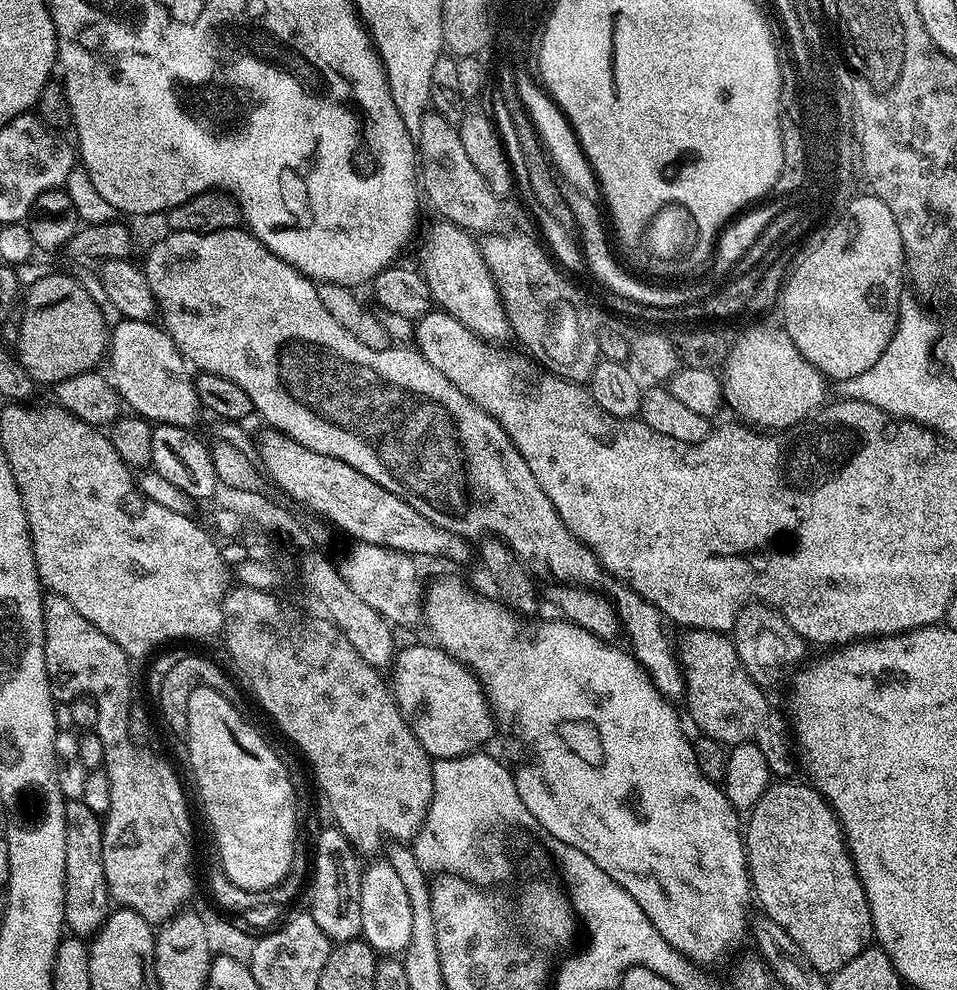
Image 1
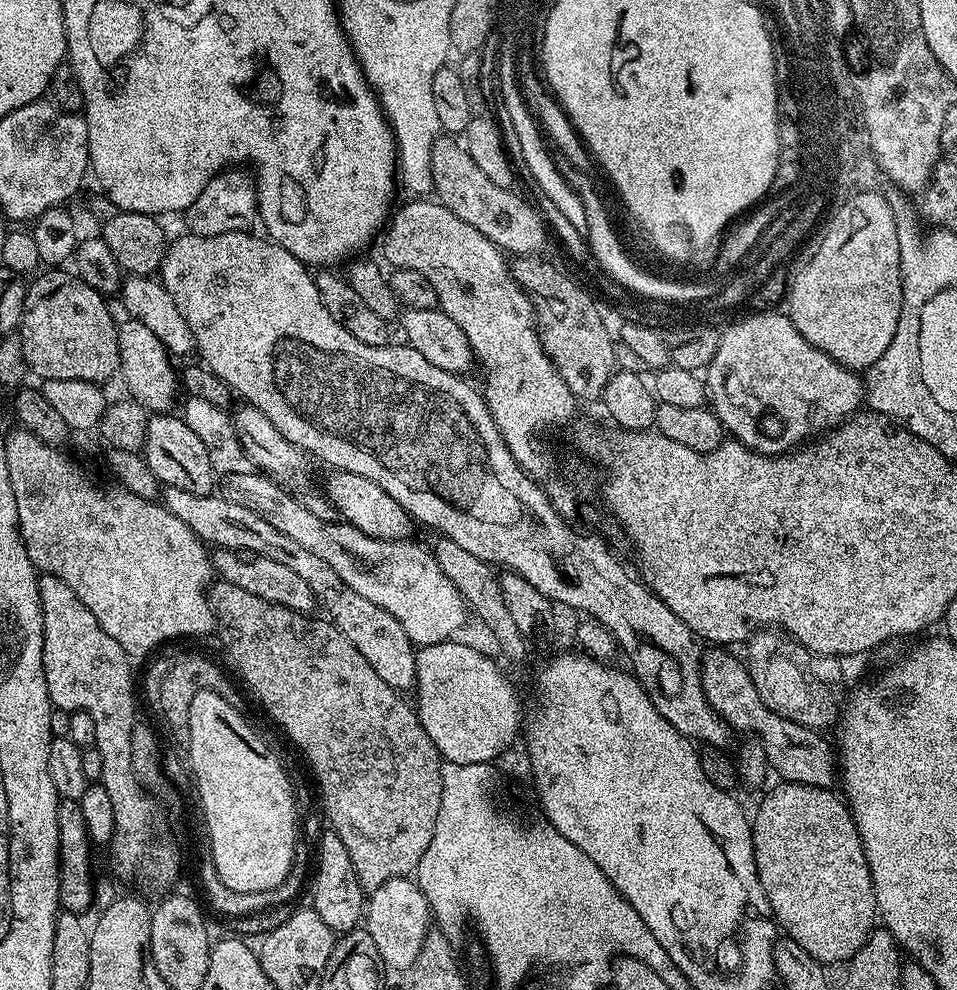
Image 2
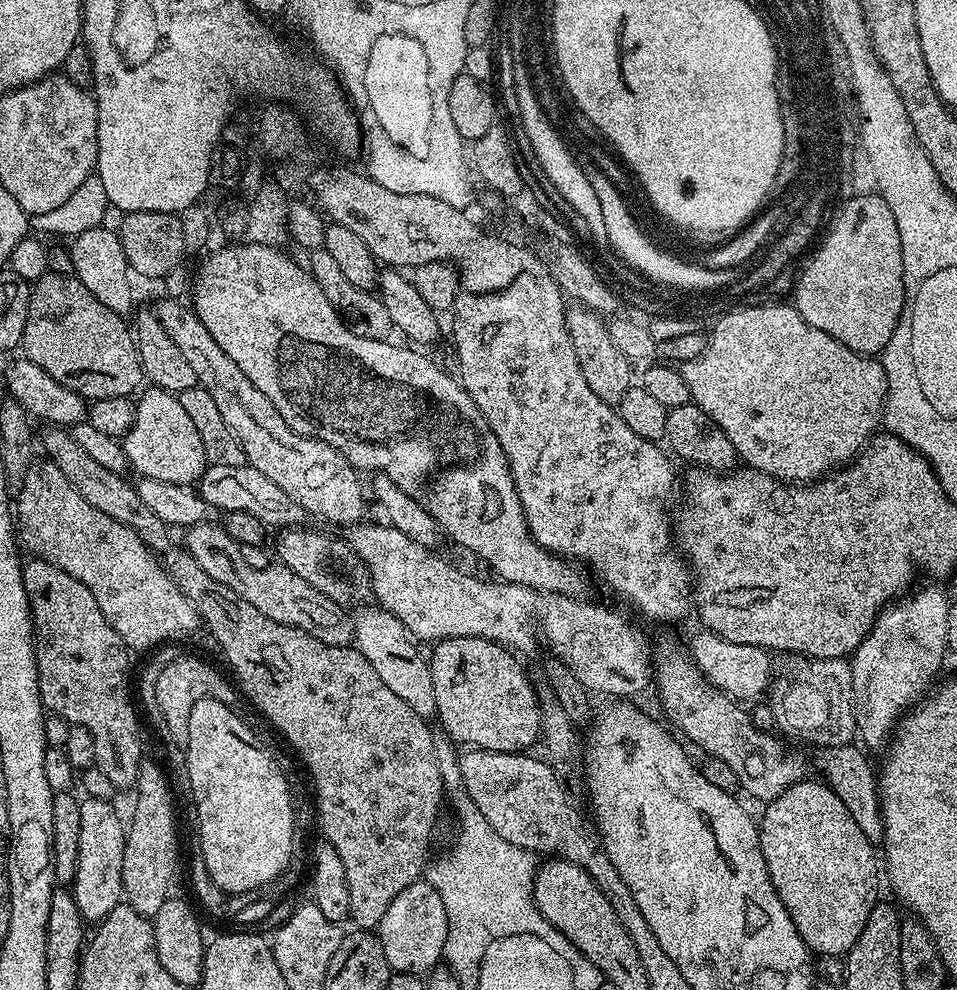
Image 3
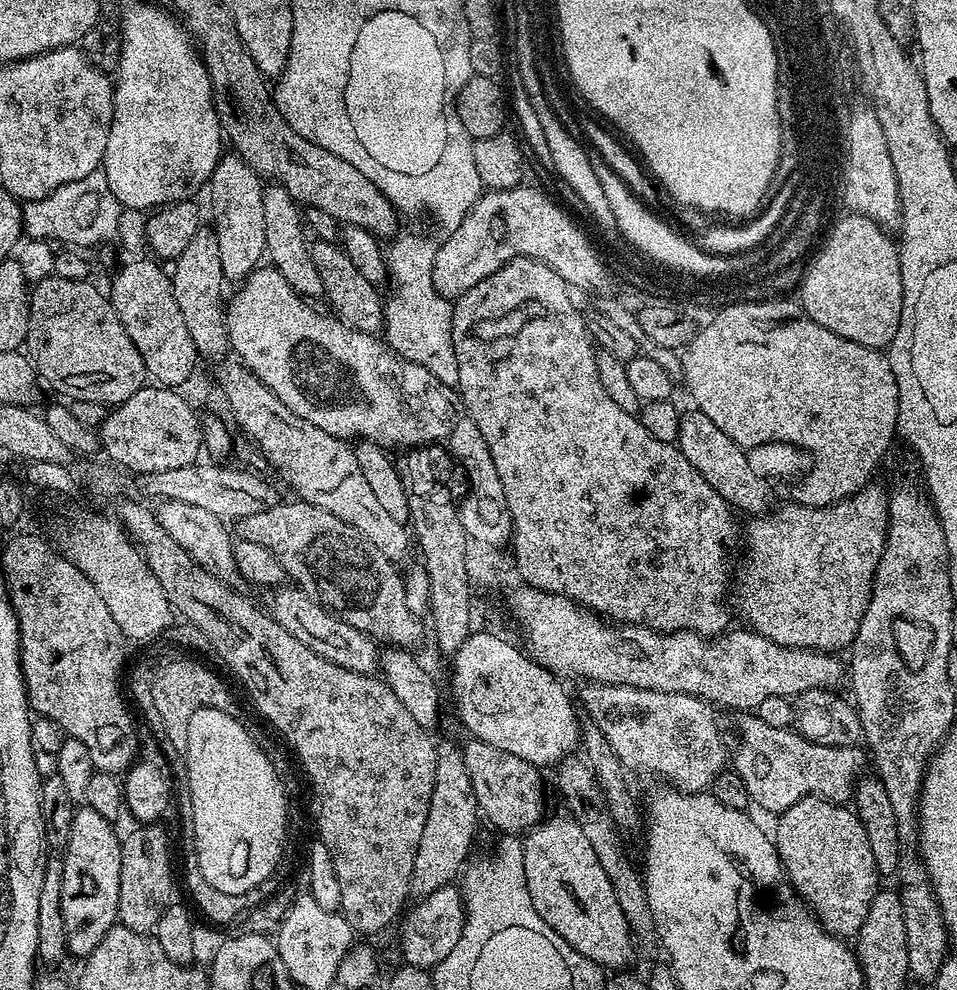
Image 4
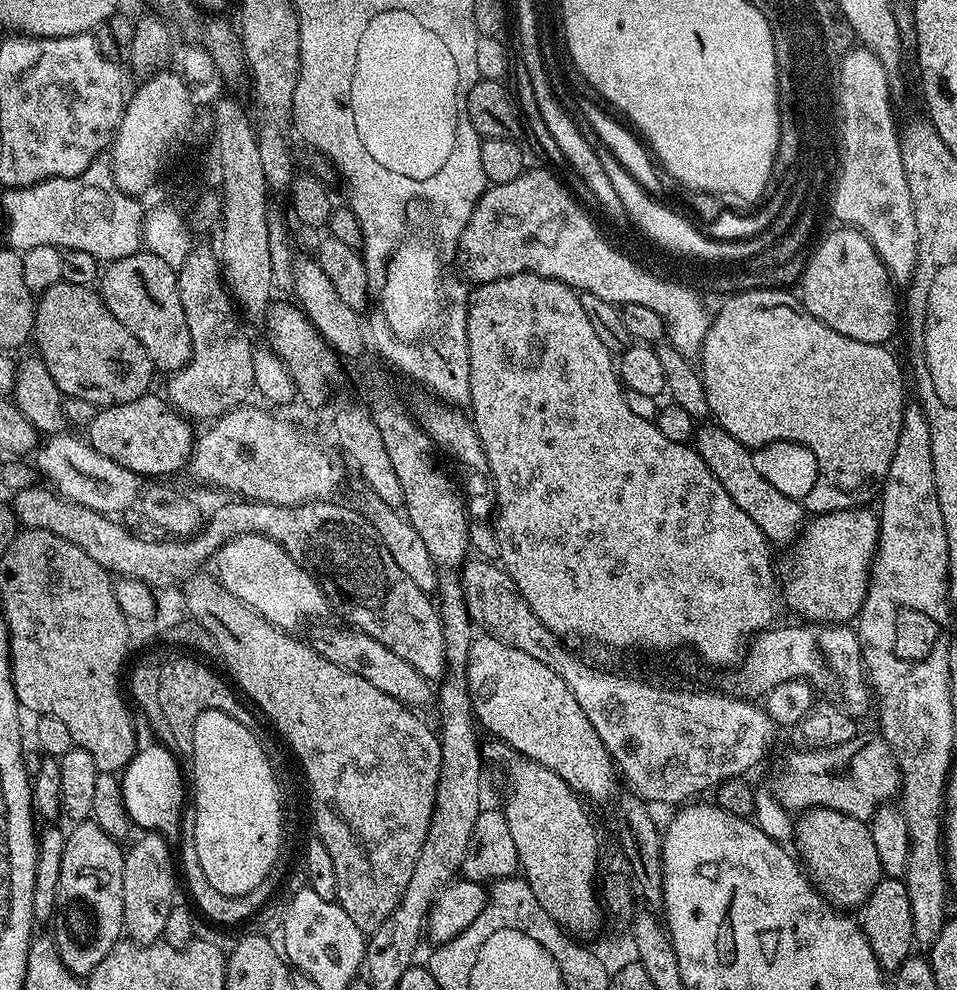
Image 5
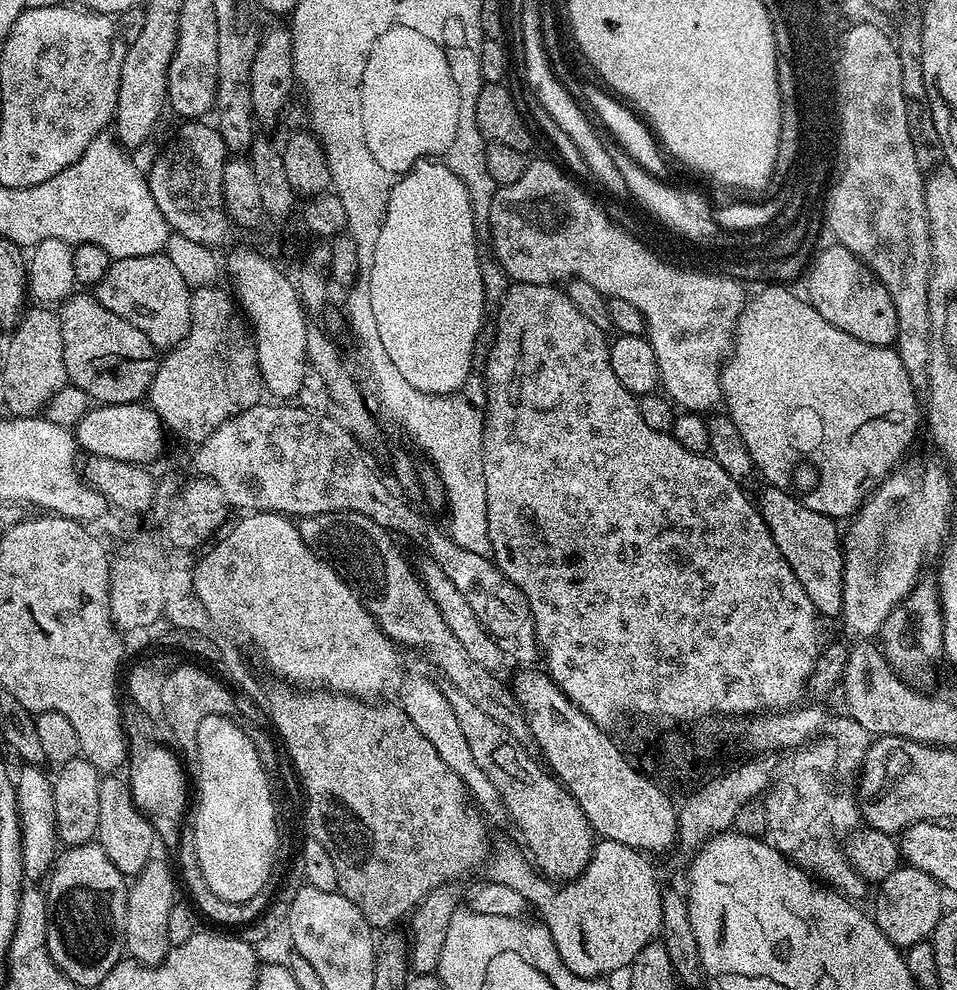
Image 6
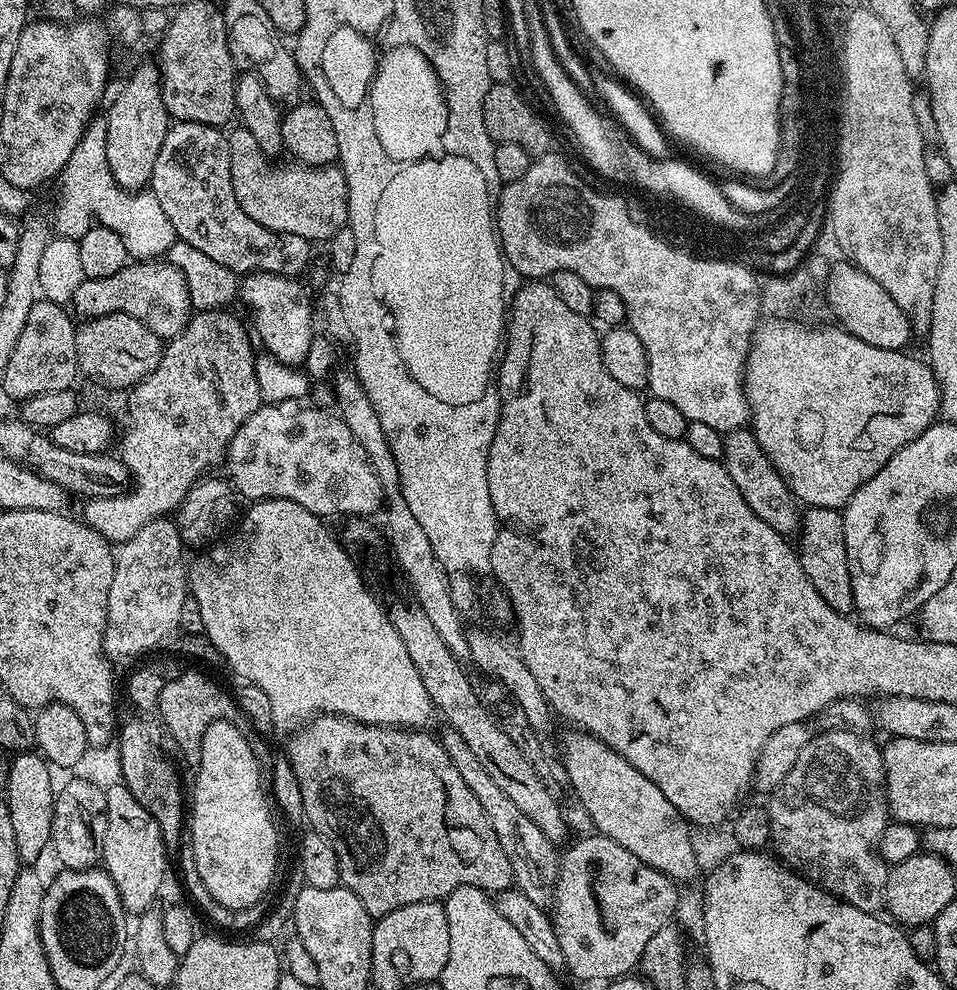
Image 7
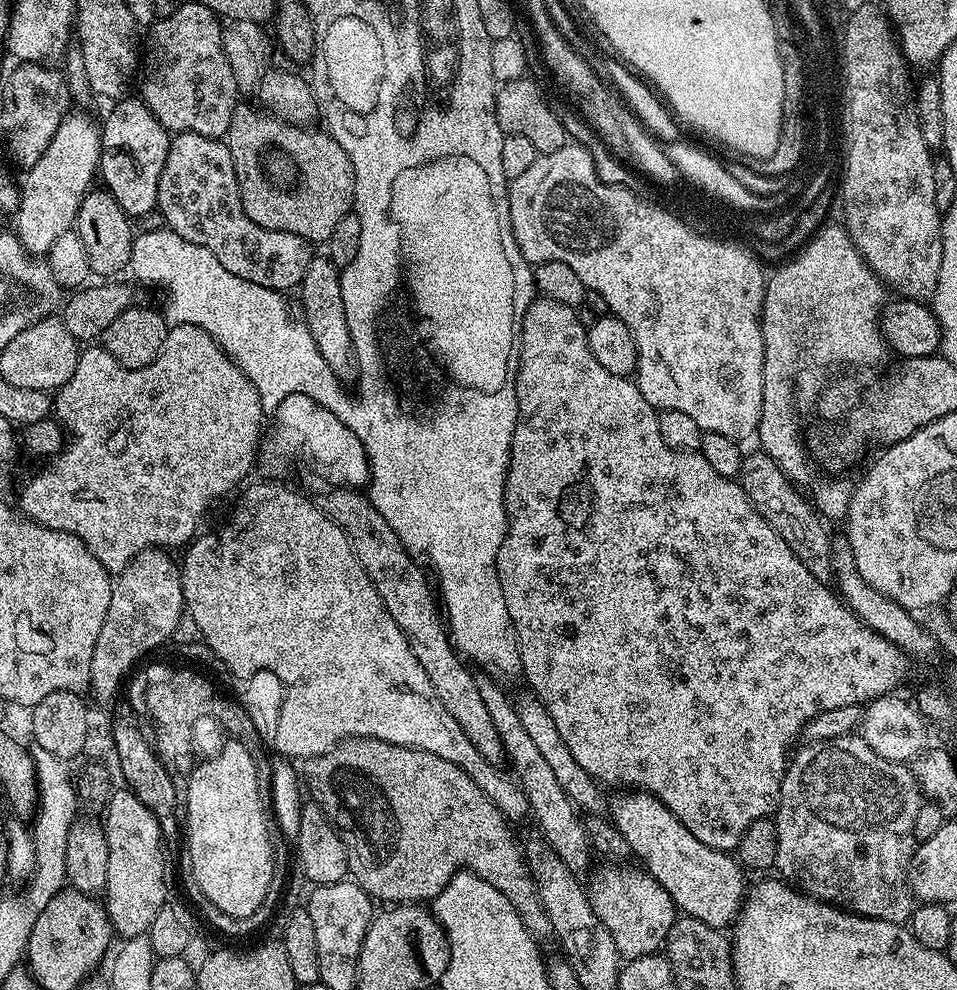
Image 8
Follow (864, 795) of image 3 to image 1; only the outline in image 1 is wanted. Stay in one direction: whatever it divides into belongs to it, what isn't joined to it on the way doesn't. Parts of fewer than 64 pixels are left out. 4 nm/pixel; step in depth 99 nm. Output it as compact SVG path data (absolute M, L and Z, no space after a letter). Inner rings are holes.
M690 628L678 642L678 661L684 674L688 716L699 735L714 738L725 746L754 743L766 754L768 768L773 777L788 778L794 768L794 760L788 757L790 740L786 726L772 712L764 692L756 688L753 673L742 666L738 650L732 644L731 635Z

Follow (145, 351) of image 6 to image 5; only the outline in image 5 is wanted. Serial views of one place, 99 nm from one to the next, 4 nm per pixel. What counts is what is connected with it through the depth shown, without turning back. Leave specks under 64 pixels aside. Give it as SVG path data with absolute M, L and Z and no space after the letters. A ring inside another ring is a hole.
M63 282L50 286L39 293L36 301L36 330L34 333L35 351L40 360L50 370L50 378L54 378L54 386L60 395L67 398L82 398L97 406L109 404L125 404L134 402L145 395L152 384L152 359L146 354L142 342L110 314L106 302L95 287L87 284L65 284Z

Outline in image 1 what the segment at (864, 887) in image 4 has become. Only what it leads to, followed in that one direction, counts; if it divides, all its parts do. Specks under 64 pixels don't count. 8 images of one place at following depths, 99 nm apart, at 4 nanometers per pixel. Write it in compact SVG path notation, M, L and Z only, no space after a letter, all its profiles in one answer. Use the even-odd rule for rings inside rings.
M773 782L769 784L768 789L762 794L762 798L758 798L758 802L746 816L746 823L742 828L744 838L744 855L748 857L748 874L750 877L750 888L760 899L763 915L770 917L774 922L778 922L786 930L786 934L790 934L790 938L794 938L794 942L798 942L798 946L802 946L802 954L806 954L806 958L810 958L810 962L814 966L814 970L825 974L840 972L842 966L846 966L846 962L850 962L854 958L858 958L858 954L862 954L862 950L869 947L873 943L874 933L872 931L872 915L870 914L870 906L868 899L864 893L862 882L856 873L856 867L852 861L852 855L848 852L848 846L844 839L844 831L840 829L840 821L836 815L832 813L832 808L826 803L823 796L812 787L811 783L804 784L788 784L792 782Z

